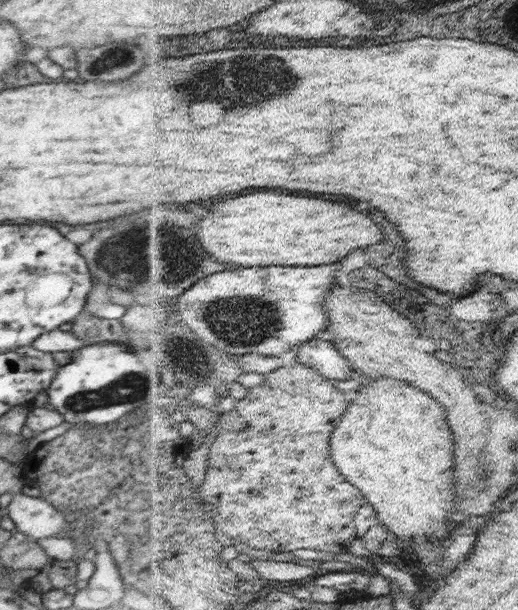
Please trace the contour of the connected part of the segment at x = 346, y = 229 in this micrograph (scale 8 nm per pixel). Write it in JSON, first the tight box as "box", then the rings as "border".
{"box":[200,191,386,265],"border":[[[260,191],[242,195],[236,199],[226,199],[216,203],[210,217],[202,221],[200,239],[204,241],[206,249],[218,257],[222,263],[238,263],[238,265],[326,265],[326,263],[338,263],[352,255],[352,251],[368,249],[372,245],[378,245],[386,239],[384,229],[374,223],[370,213],[362,213],[352,205],[336,203],[328,199],[312,199],[312,197],[298,197],[298,195],[282,195],[274,191]]]}

